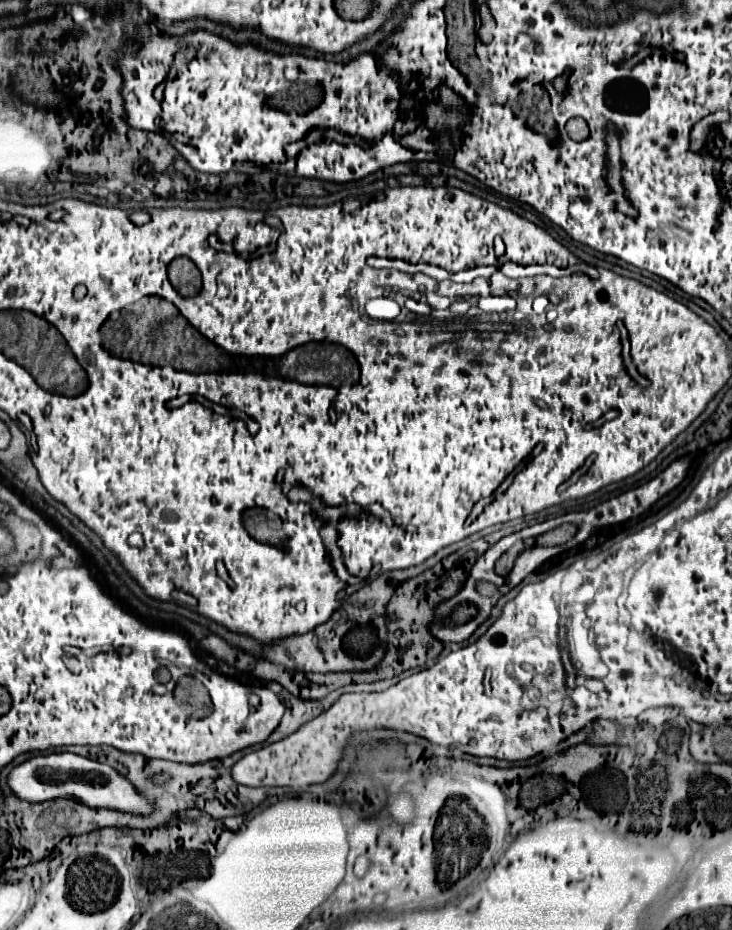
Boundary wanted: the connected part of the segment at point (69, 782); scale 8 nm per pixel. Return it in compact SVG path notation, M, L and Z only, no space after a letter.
M50 753L50 755L36 755L32 759L26 759L24 763L16 765L10 771L6 783L20 801L28 801L28 803L42 803L58 797L68 797L88 807L108 807L108 809L118 809L130 814L149 815L154 810L152 805L136 793L136 789L120 773L116 773L108 765L102 765L98 761L74 753Z

